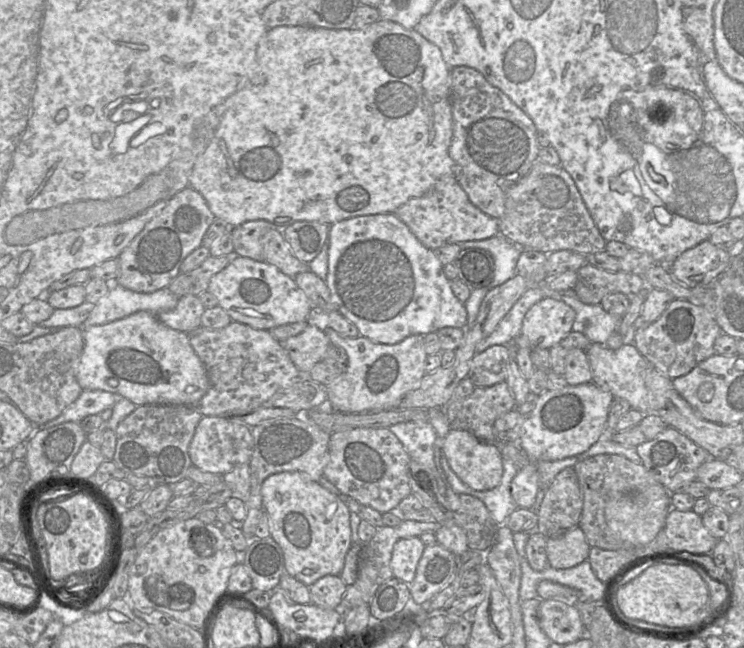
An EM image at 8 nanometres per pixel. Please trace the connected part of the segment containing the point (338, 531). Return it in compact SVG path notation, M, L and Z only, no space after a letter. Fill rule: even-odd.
M298 472L270 475L261 489L263 510L269 516L270 537L280 546L285 573L310 587L327 575L340 575L352 546L347 504L318 482Z

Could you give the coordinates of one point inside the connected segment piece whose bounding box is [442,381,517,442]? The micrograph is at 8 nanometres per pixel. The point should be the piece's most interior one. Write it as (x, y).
(476, 413)

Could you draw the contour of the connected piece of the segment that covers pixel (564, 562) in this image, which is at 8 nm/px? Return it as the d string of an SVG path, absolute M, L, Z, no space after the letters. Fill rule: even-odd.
M578 526L546 538L548 565L551 567L568 569L588 559L591 546Z

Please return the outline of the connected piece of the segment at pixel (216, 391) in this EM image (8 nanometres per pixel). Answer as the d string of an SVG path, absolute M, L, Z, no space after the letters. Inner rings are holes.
M232 321L223 329L207 329L202 326L188 333L189 341L203 362L210 387L196 407L203 416L237 417L245 415L272 398L280 390L285 390L300 382L300 371L288 352L268 330L254 329L249 325Z

